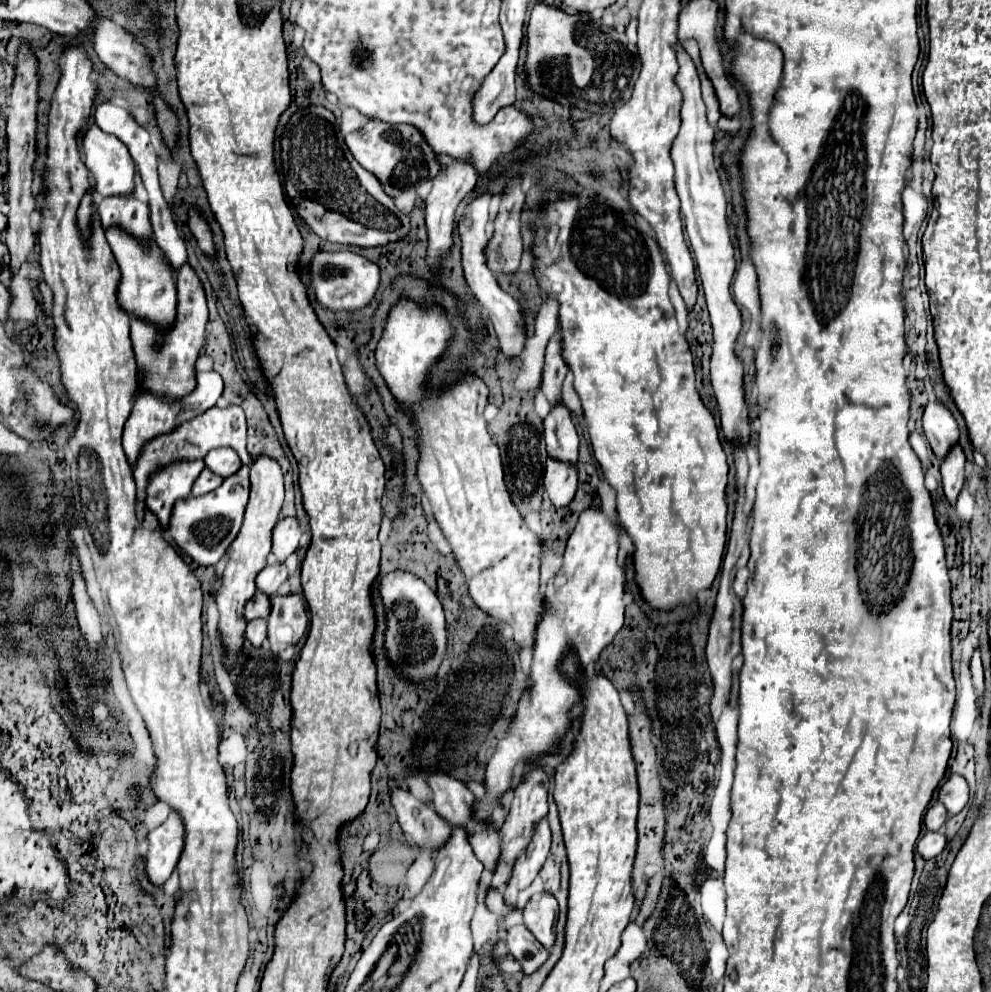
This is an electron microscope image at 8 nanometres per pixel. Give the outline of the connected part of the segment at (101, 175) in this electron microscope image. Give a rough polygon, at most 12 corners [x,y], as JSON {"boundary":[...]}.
{"boundary":[[92,125],[84,163],[100,197],[132,195],[126,145]]}

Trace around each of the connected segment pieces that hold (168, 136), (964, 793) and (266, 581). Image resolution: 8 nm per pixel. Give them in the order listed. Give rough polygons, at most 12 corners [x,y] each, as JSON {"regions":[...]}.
{"regions":[[[160,97],[156,119],[168,147],[174,147],[178,119]],[[950,775],[938,801],[956,815],[968,803],[968,783]],[[286,563],[266,565],[256,587],[266,595],[288,579]]]}

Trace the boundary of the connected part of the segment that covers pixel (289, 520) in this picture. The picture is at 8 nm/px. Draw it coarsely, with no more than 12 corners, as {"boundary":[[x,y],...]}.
{"boundary":[[282,517],[272,529],[272,553],[286,561],[298,549],[296,517]]}

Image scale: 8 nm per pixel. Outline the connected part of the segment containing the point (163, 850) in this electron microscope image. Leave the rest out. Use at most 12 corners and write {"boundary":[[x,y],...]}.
{"boundary":[[182,819],[148,833],[146,877],[162,887],[182,853]]}

